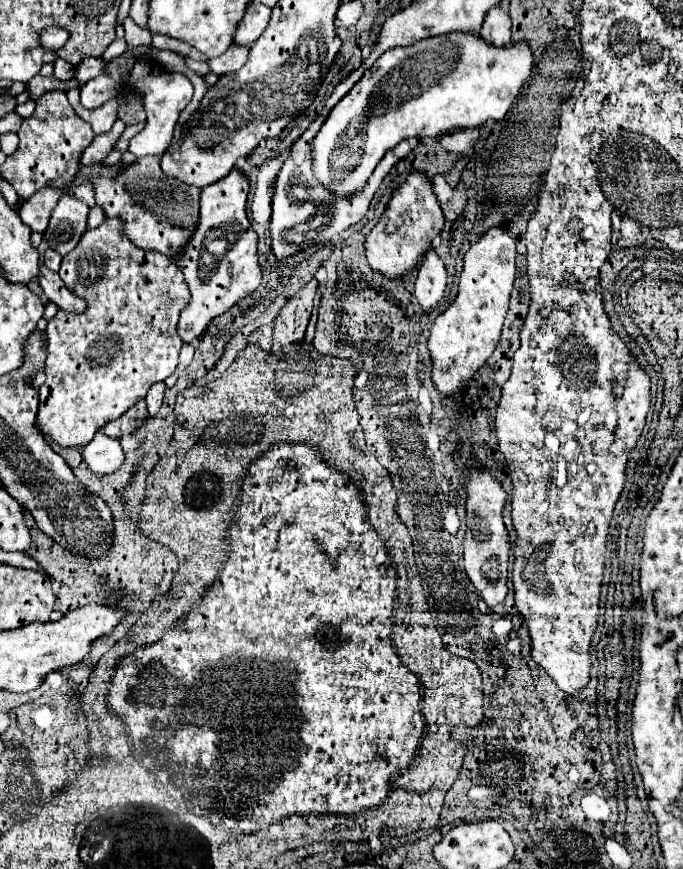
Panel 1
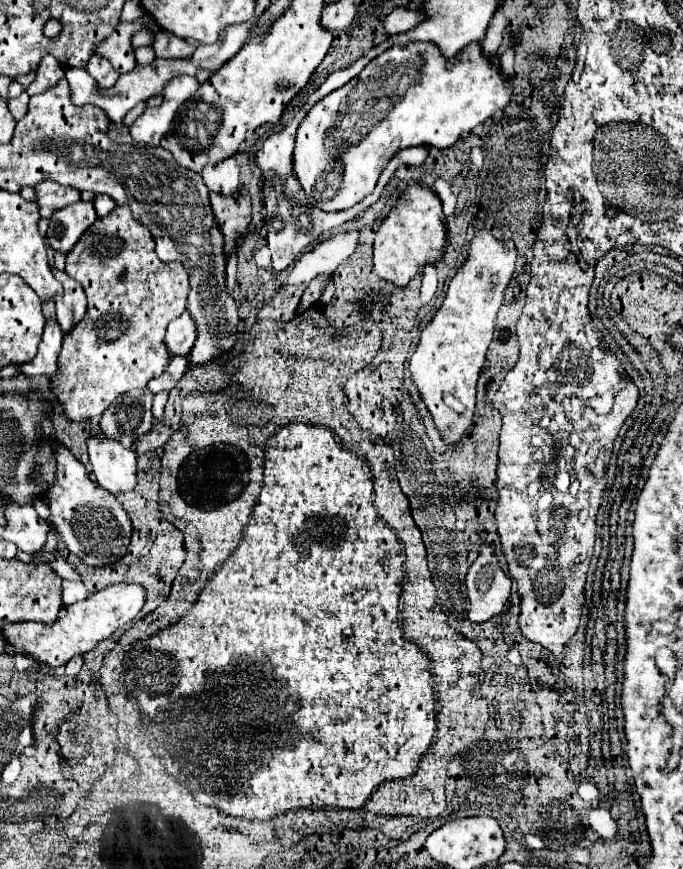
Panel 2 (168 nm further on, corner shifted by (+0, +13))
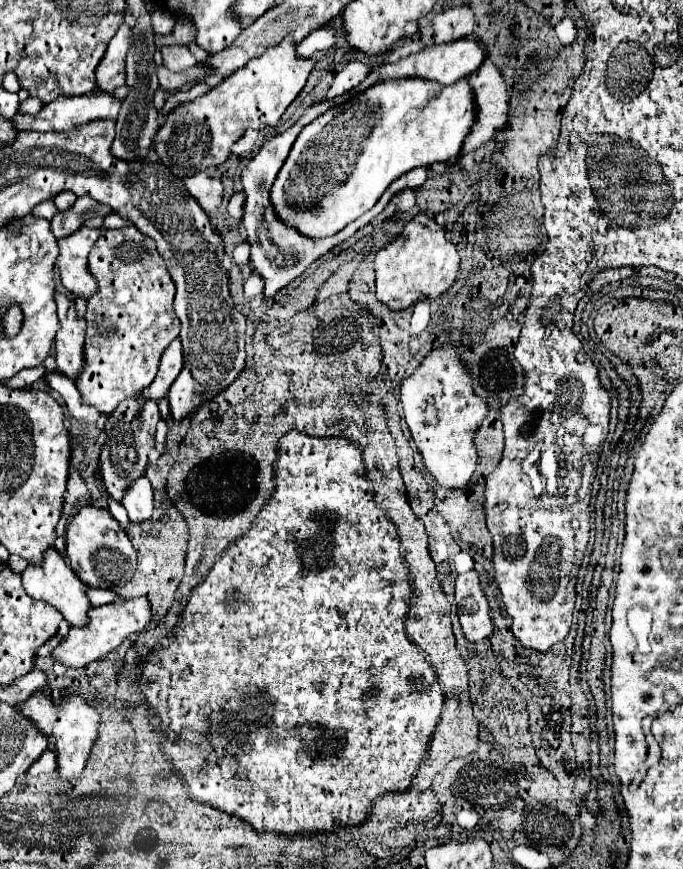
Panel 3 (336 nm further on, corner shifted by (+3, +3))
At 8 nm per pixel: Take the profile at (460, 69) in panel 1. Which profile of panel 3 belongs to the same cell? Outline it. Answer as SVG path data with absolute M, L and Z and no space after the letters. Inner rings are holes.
M425 78L381 80L355 94L347 102L329 108L301 130L275 184L271 186L275 212L279 212L281 220L287 220L287 224L299 228L299 232L305 236L333 236L349 222L357 220L363 212L371 210L385 188L401 174L417 166L429 168L435 162L457 158L475 120L477 108L473 88L469 86L467 78L449 86Z

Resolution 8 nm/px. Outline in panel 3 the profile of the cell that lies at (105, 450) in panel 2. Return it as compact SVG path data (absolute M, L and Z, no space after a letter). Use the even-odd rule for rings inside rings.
M147 476L137 478L135 482L131 482L125 488L121 504L127 510L131 520L141 522L141 520L147 520L151 516L151 512L153 512L153 490L151 490Z

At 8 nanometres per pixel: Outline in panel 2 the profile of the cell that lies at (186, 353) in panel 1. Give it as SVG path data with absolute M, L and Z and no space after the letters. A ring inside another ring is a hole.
M178 356L178 358L172 358L168 368L162 372L162 376L154 378L148 382L148 388L156 394L156 392L162 392L162 390L172 390L176 386L176 382L182 378L182 374L186 372L186 366L188 366L188 358L186 356Z

